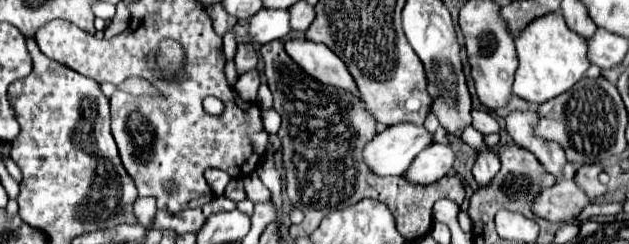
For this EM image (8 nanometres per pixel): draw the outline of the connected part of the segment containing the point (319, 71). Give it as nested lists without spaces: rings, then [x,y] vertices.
[[[291,39],[285,43],[287,55],[313,79],[335,89],[359,95],[357,83],[351,77],[347,65],[323,43],[311,43],[307,39]]]

